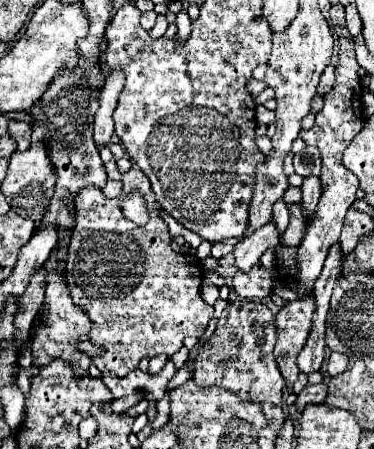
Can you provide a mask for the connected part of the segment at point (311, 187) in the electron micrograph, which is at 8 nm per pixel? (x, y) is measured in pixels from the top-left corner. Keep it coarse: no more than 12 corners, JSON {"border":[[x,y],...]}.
{"border":[[305,177],[301,205],[309,219],[321,195],[317,177]]}

